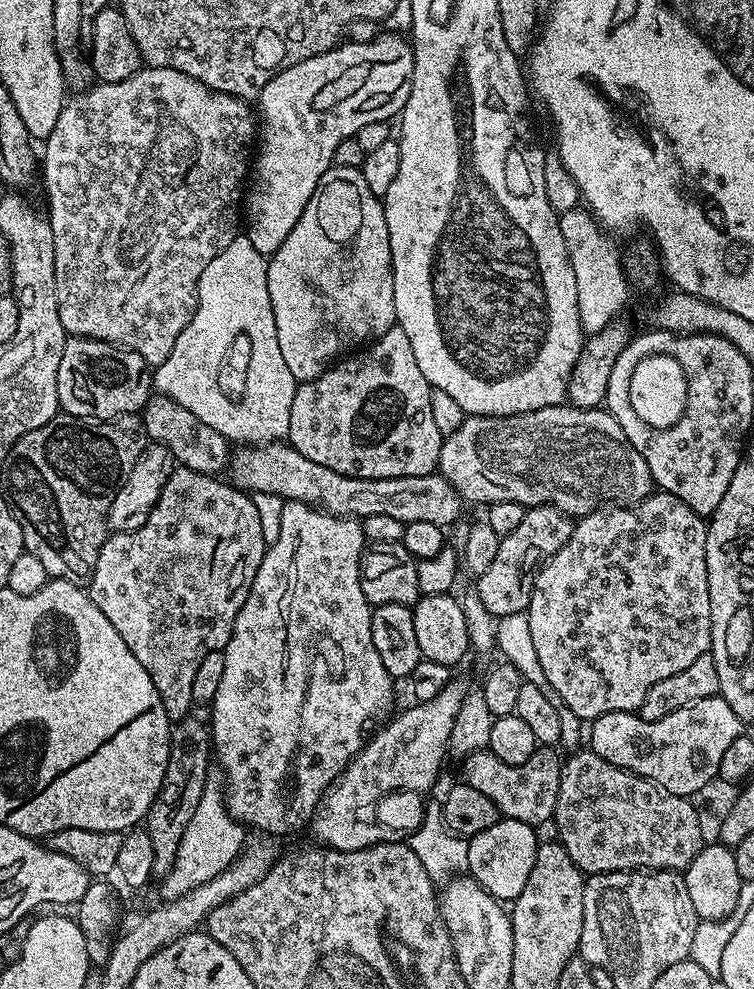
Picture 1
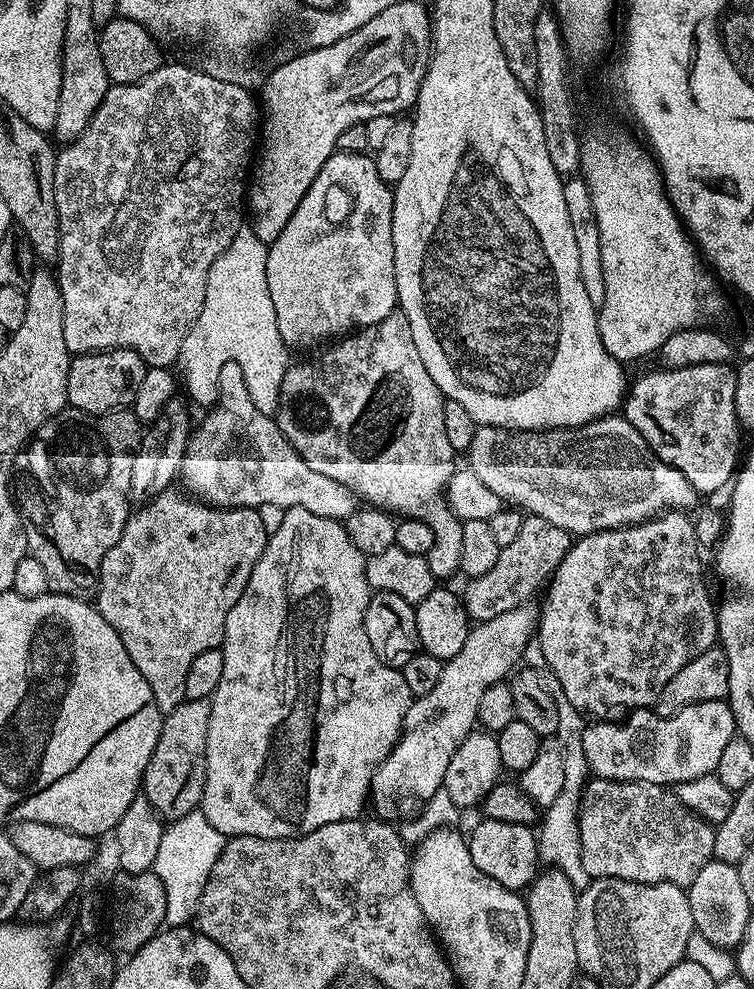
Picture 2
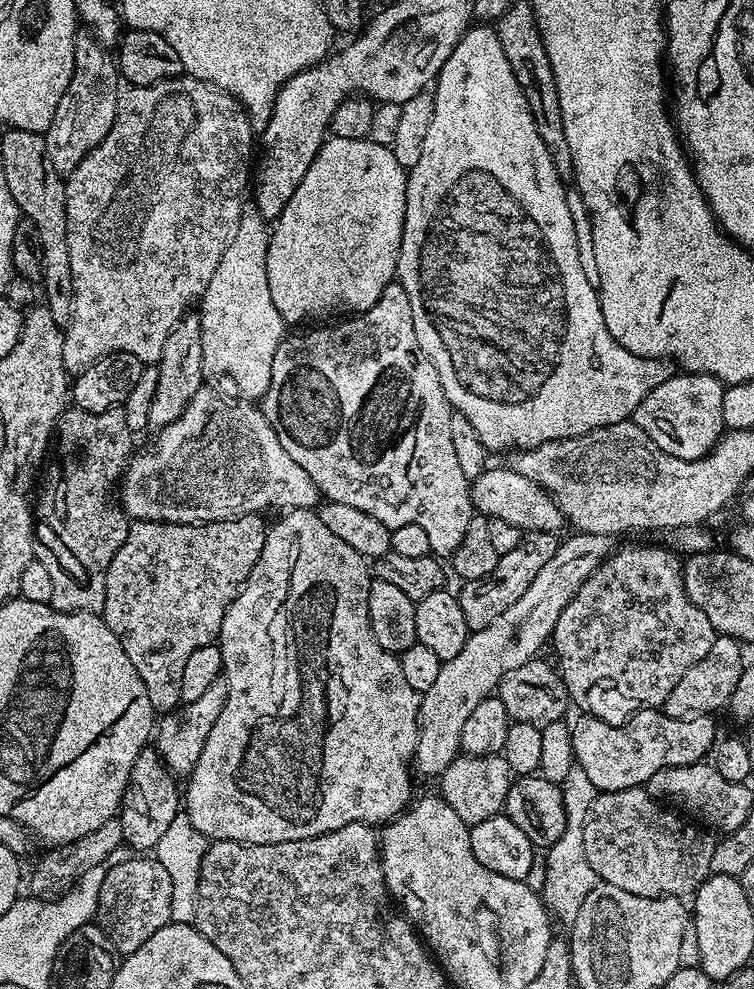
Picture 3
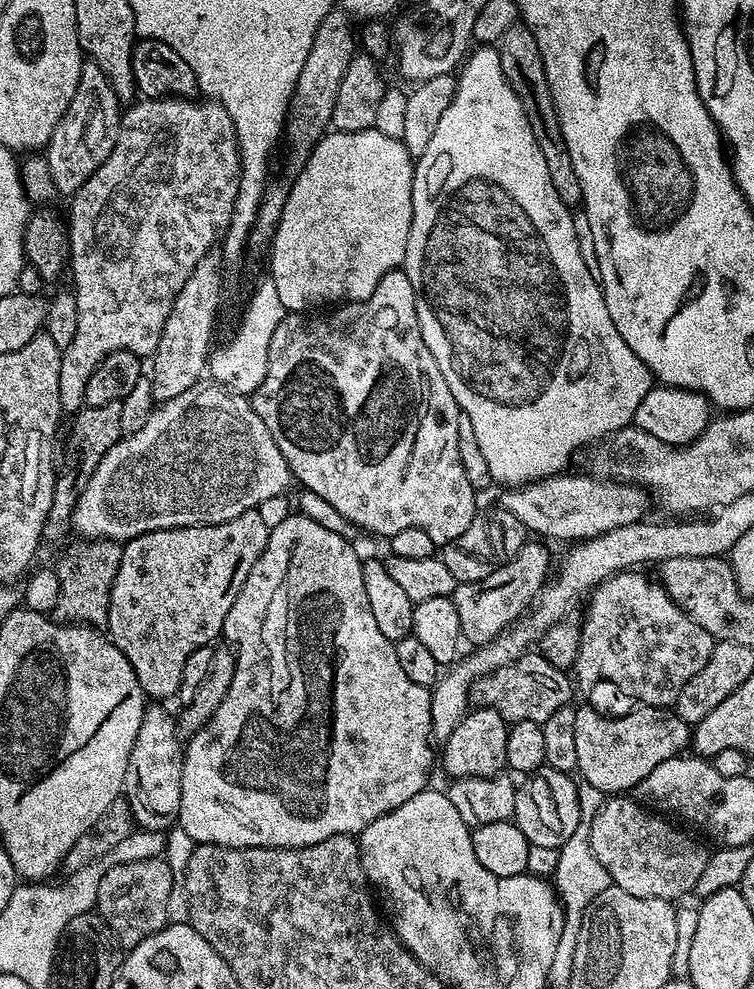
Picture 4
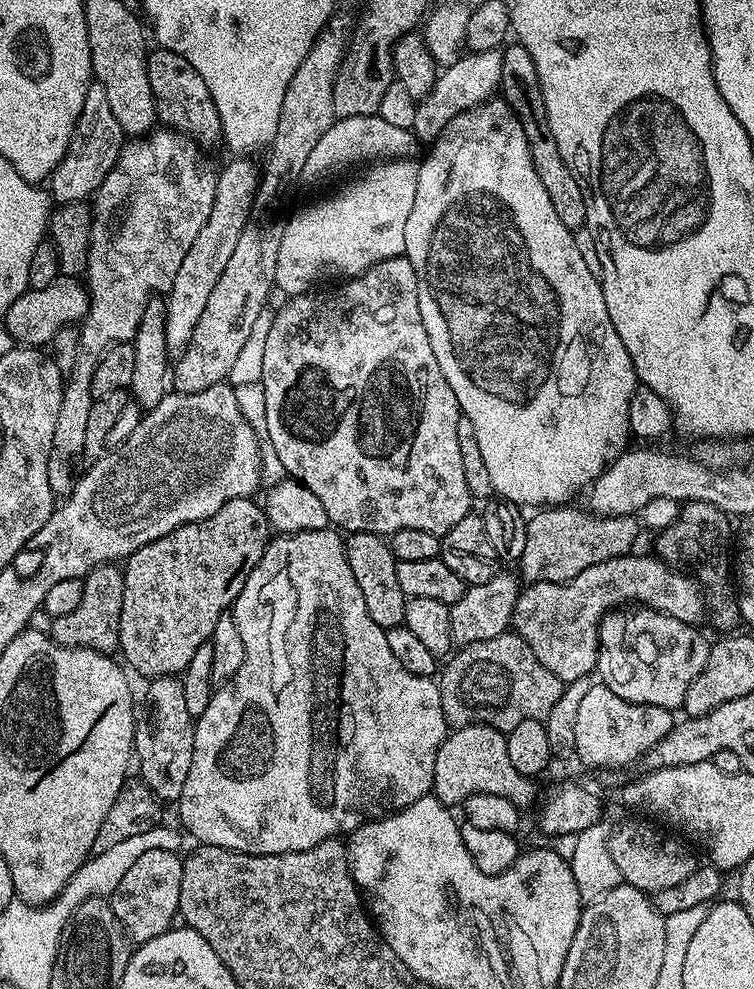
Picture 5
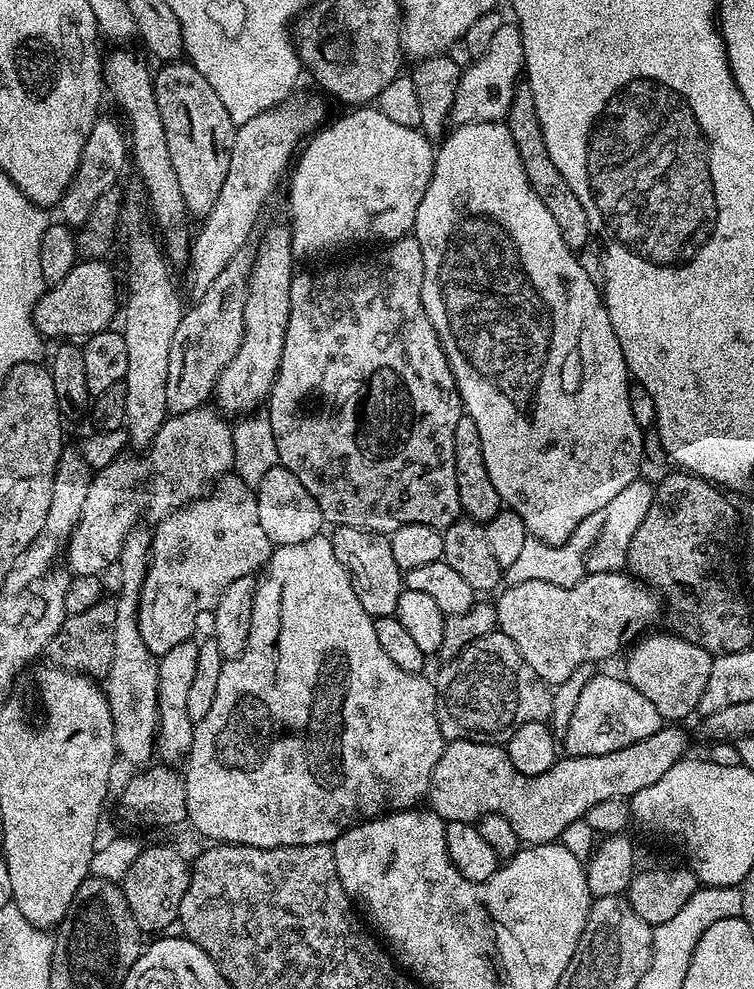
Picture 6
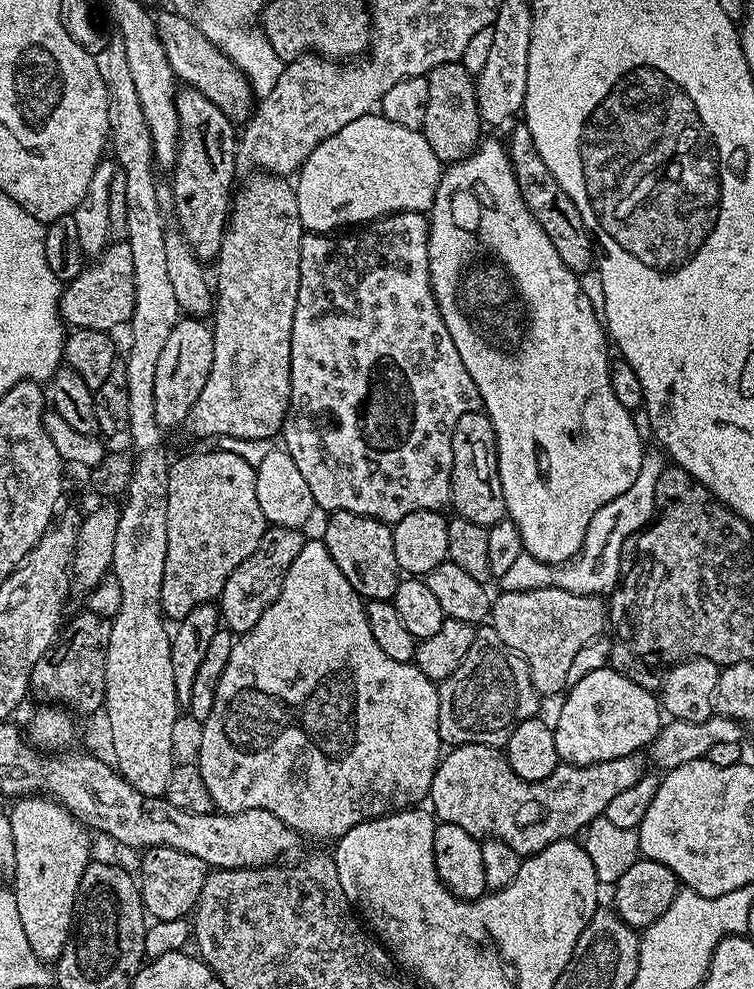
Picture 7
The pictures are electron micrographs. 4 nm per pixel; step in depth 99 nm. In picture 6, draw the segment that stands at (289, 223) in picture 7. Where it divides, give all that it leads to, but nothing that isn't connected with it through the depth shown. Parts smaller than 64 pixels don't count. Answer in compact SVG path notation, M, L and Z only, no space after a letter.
M287 223L276 224L265 234L260 249L255 249L252 273L248 275L242 342L238 346L238 354L230 358L216 383L215 407L229 417L240 418L255 413L267 401L268 393L274 386L290 318L290 282L294 275L292 260L291 227Z

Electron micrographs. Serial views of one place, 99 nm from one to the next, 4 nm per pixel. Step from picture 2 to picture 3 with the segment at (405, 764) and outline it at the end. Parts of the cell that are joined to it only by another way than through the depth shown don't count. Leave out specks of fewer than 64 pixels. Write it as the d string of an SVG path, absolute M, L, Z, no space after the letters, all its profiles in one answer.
M585 532L571 535L560 540L553 558L542 566L537 577L530 582L529 589L513 606L498 614L490 626L471 633L466 646L462 646L454 658L441 663L434 686L430 686L430 690L420 697L420 737L414 757L414 768L419 775L421 772L424 776L439 778L446 766L450 766L450 762L461 755L462 726L466 726L466 718L470 718L474 706L493 695L500 687L500 679L510 674L510 670L518 670L518 666L541 655L540 647L551 641L554 626L558 626L558 618L562 618L562 610L616 546L613 536Z

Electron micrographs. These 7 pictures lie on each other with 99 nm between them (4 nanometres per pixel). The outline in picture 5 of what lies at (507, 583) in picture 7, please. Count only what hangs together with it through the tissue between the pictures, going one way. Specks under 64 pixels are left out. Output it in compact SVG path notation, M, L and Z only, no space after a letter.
M552 506L535 512L533 517L530 516L527 521L526 545L523 550L522 558L518 562L521 577L529 583L538 581L548 581L551 584L563 584L573 580L583 570L592 565L601 564L609 561L610 558L629 555L638 536L637 520L632 516L603 516L598 517L581 511L570 510L568 506Z

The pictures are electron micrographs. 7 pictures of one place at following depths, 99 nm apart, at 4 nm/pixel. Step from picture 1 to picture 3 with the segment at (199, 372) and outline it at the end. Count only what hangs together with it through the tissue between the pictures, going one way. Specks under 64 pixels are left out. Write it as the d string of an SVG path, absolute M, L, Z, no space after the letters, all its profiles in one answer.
M255 206L241 207L240 217L238 218L238 230L234 230L234 238L230 238L230 246L226 246L226 254L222 254L222 262L218 262L218 270L214 270L214 274L208 283L208 289L204 292L202 299L199 301L200 309L198 315L200 317L200 333L202 334L202 362L204 363L205 373L209 377L212 376L229 376L236 383L236 388L241 392L241 397L247 398L249 401L259 401L266 394L266 390L270 386L270 374L272 373L272 363L274 362L274 354L278 350L281 340L286 335L286 325L284 319L278 314L278 309L274 306L274 298L270 298L270 286L266 278L266 254L268 253L268 237L270 235L269 221L262 218L262 214Z

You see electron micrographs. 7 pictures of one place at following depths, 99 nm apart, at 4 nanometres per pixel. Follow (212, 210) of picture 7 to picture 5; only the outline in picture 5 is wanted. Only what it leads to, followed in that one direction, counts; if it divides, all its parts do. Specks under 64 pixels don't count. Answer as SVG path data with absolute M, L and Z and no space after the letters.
M159 46L153 47L148 53L146 74L150 78L150 90L154 94L156 115L161 125L187 136L204 150L211 144L221 143L223 132L218 106L214 106L214 98L210 98L210 90L206 82L202 82L198 70L194 70L194 66L190 66L182 54L174 54L174 50Z

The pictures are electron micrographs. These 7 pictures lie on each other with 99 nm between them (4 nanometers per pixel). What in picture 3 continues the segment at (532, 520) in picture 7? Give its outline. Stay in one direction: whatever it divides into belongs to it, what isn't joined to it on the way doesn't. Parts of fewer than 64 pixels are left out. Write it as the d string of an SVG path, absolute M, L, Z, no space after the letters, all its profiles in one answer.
M469 27L458 46L454 46L450 58L446 58L440 75L434 81L434 118L430 118L430 126L422 142L422 158L418 158L418 166L408 172L406 218L402 230L402 246L396 263L396 276L410 298L418 346L426 354L426 358L430 358L434 370L438 370L438 378L442 382L446 398L453 409L462 413L470 426L478 430L478 438L484 443L485 449L493 453L500 452L503 448L523 450L549 444L552 440L585 436L590 430L598 430L602 426L635 417L642 398L646 398L650 390L654 390L674 374L673 361L655 360L634 354L618 343L610 330L606 330L606 318L602 318L597 285L592 284L582 270L578 243L575 242L574 221L570 218L567 206L565 181L554 170L554 162L550 162L550 150L546 150L546 145L538 134L538 126L534 126L526 94L522 94L518 78L514 78L514 70L510 70L510 62L506 62L502 42L498 42L491 27Z

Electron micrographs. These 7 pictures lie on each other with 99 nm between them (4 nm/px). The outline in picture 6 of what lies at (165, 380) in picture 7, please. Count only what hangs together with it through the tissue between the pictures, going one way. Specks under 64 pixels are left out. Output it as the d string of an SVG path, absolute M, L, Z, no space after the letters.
M247 247L238 250L238 254L234 254L234 258L226 262L226 270L222 270L222 274L218 274L218 278L210 282L205 292L199 293L197 300L200 301L193 308L189 307L178 322L178 330L174 330L174 338L170 342L170 370L166 373L166 406L169 413L205 407L213 399L222 370L226 370L230 358L238 354L238 346L244 333L244 307L253 259L253 253Z

